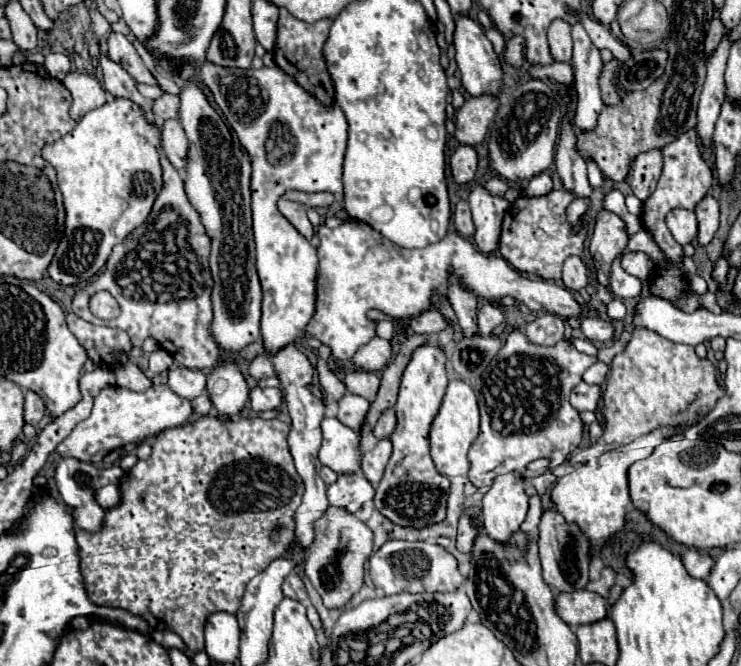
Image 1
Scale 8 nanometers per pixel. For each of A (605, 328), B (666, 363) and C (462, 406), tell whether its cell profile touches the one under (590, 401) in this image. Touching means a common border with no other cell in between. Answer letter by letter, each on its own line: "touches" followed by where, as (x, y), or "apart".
A: apart
B: touches (600, 400)
C: apart

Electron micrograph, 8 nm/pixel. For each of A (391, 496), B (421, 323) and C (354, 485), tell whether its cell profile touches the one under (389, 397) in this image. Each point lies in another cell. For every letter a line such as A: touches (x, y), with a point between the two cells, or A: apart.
A: touches (405, 368)
B: touches (418, 333)
C: apart

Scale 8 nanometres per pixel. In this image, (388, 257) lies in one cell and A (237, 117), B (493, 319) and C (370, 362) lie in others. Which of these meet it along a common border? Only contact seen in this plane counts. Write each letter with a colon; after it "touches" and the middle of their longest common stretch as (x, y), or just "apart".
A: touches (311, 316)
B: touches (490, 301)
C: touches (361, 346)

